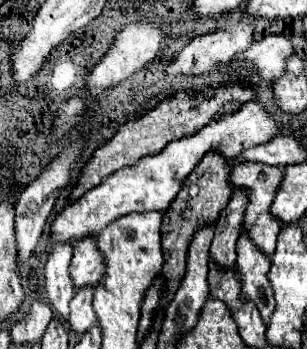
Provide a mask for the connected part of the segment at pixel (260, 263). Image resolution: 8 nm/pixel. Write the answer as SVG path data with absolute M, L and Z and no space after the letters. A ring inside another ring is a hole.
M246 232L238 238L236 250L236 272L242 278L242 292L256 304L260 316L268 320L274 312L274 294L266 276L270 268L270 256L256 248L256 244L248 238Z

